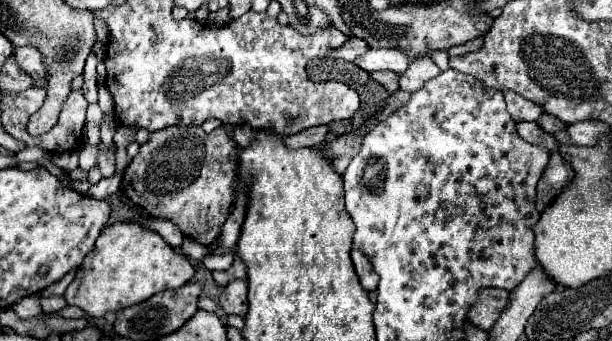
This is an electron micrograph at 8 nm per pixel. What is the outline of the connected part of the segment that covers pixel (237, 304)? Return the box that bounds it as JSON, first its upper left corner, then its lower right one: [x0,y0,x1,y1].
[220,280,248,316]

